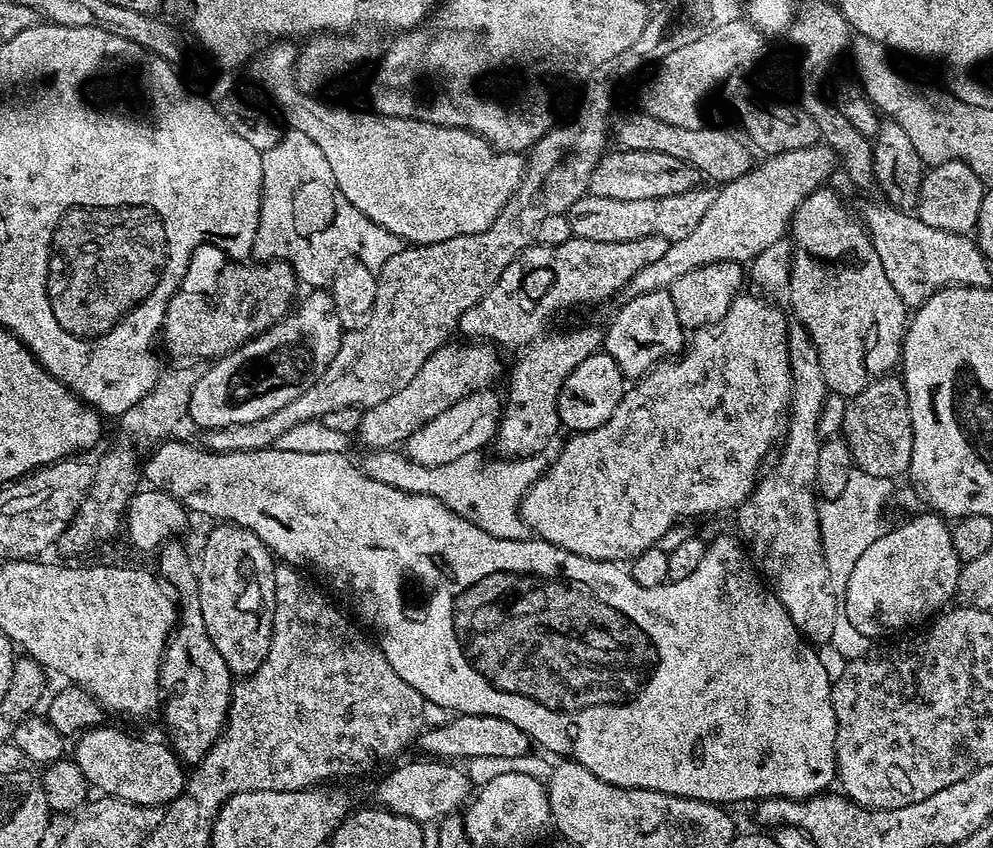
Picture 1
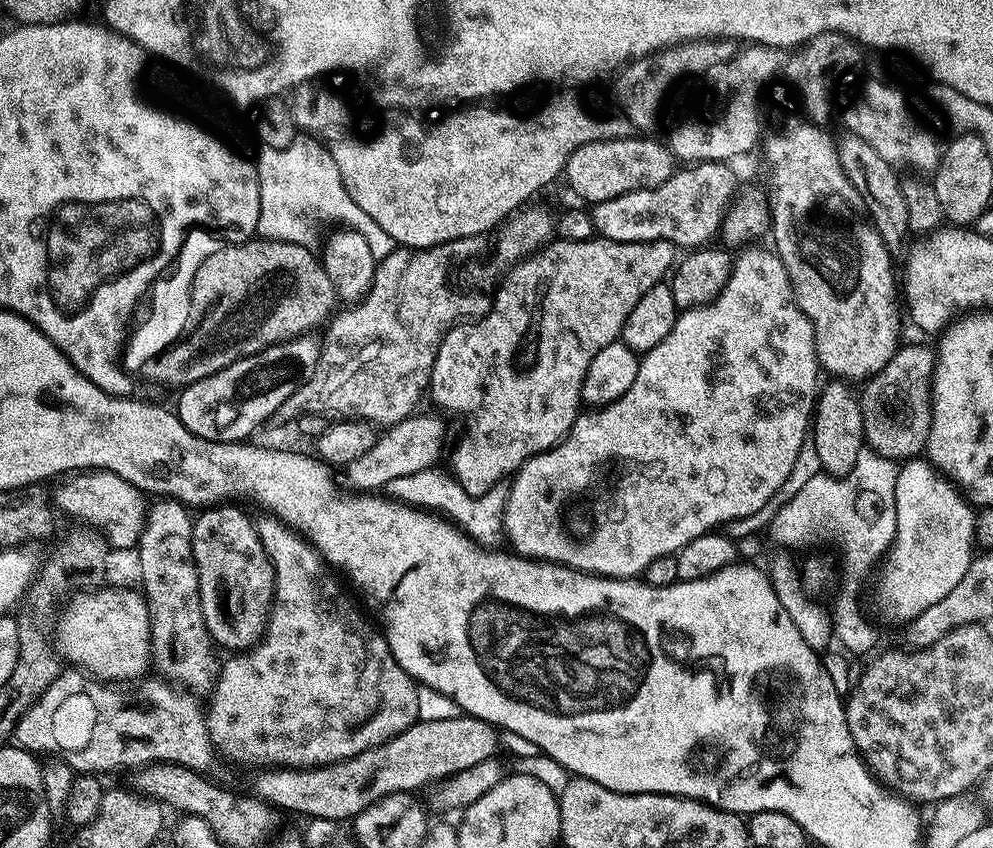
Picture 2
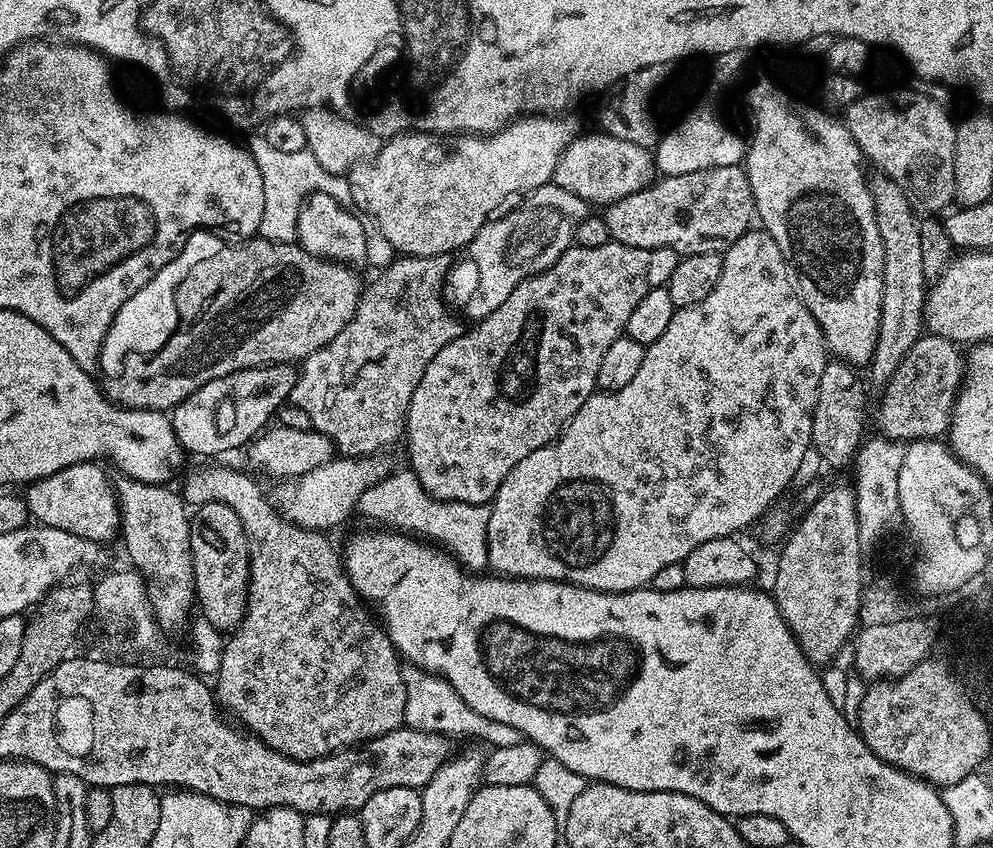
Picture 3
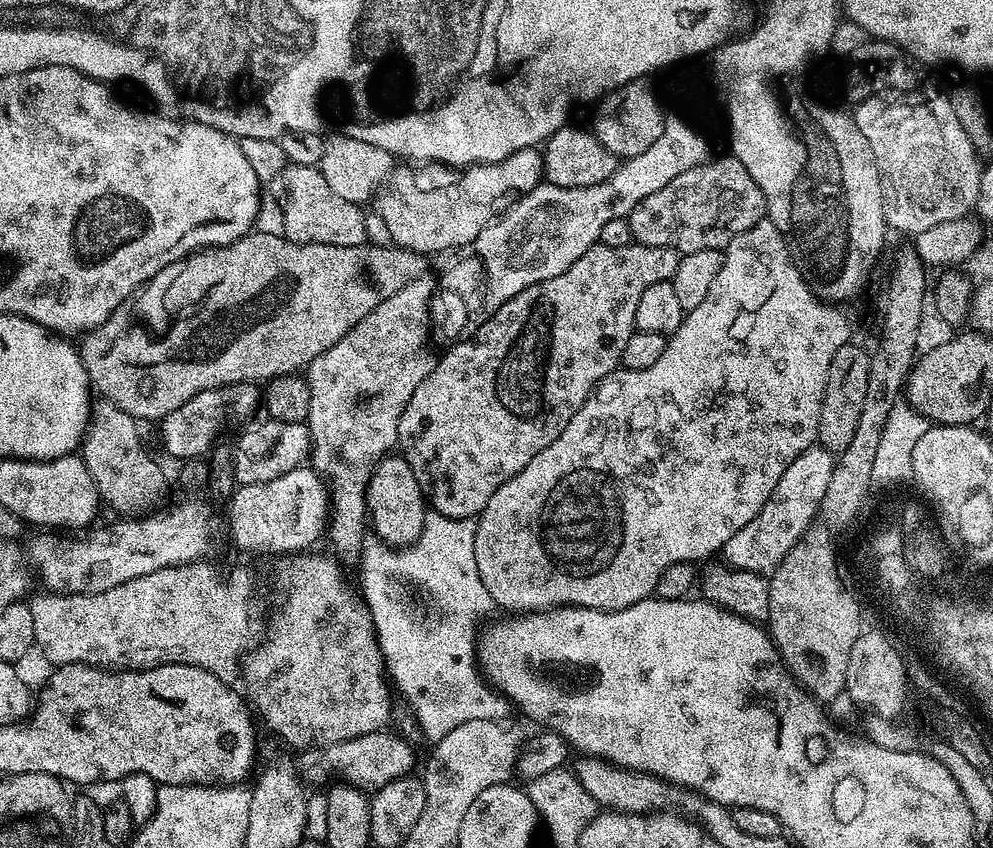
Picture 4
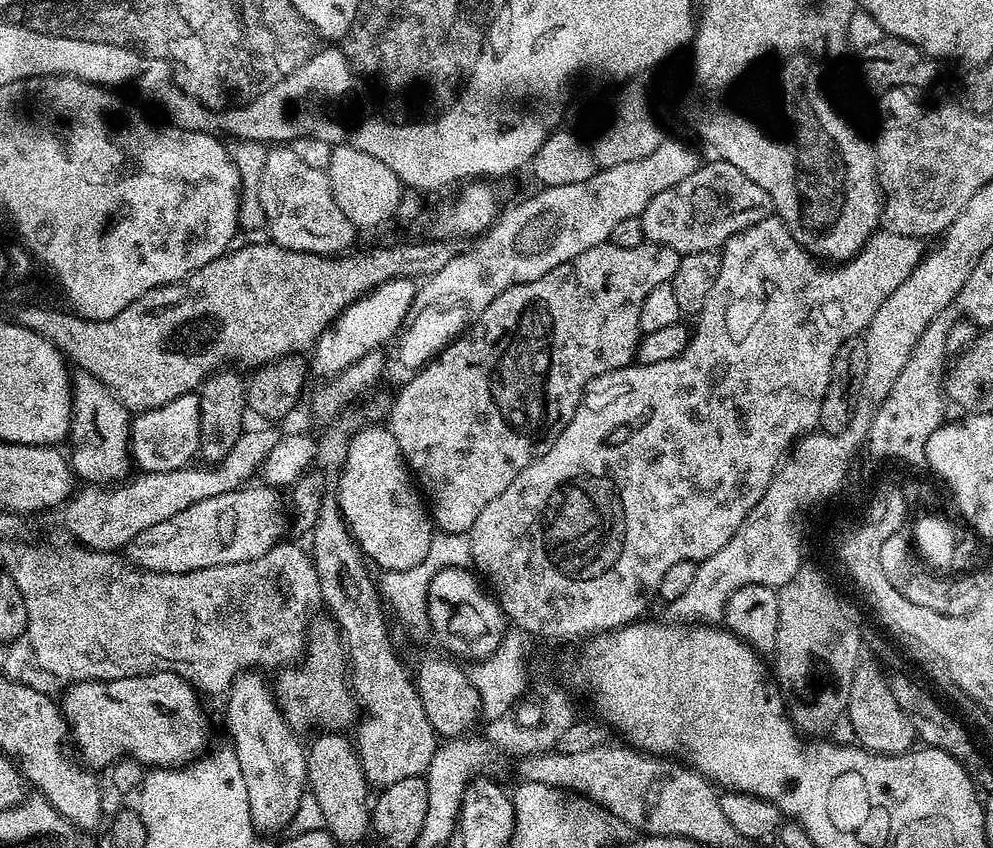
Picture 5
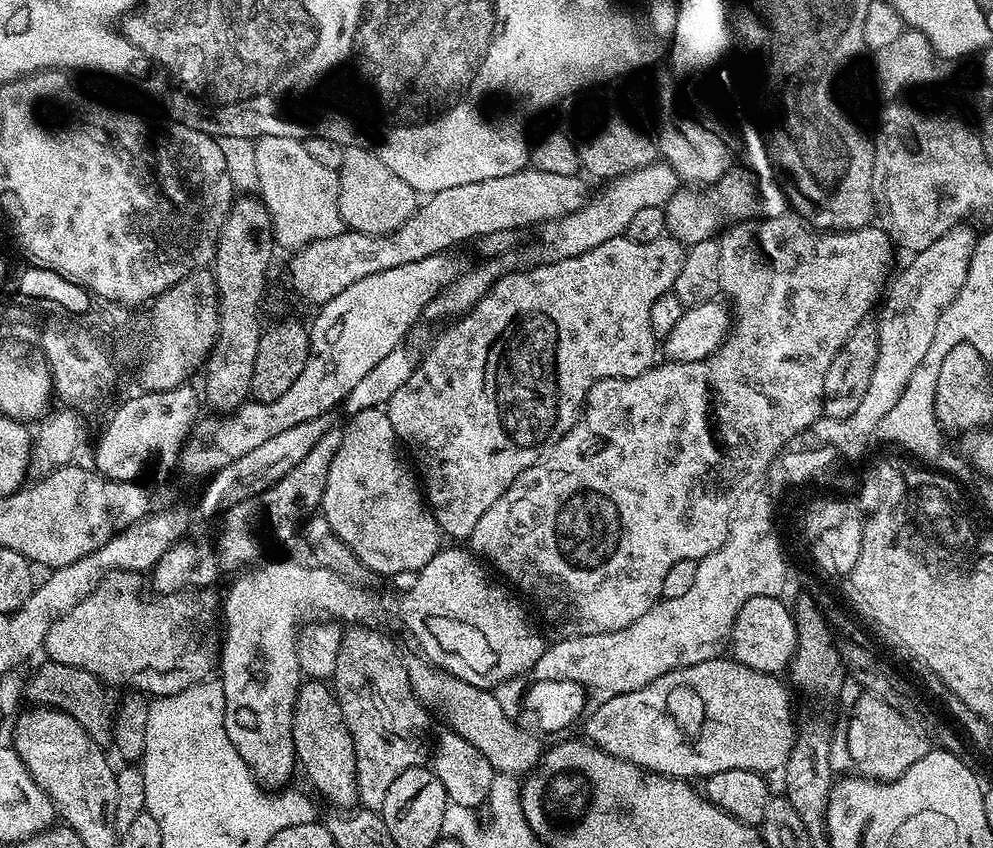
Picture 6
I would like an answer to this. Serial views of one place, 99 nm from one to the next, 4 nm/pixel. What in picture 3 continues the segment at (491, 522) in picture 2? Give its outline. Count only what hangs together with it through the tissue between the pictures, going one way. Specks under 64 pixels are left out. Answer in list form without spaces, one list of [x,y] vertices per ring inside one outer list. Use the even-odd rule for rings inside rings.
[[[410,470],[393,471],[388,475],[379,486],[372,489],[370,498],[360,501],[358,512],[368,520],[377,520],[380,523],[377,525],[415,534],[443,546],[469,573],[478,574],[488,568],[488,523],[491,507],[488,504],[435,500]]]

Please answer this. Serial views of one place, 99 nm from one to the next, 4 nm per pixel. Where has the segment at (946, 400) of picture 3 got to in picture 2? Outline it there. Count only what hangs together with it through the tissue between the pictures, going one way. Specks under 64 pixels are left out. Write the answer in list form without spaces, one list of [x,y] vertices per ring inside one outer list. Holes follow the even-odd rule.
[[[920,344],[901,346],[896,349],[894,358],[878,370],[863,385],[864,393],[859,393],[858,399],[862,410],[862,426],[864,427],[864,439],[867,447],[872,451],[882,454],[886,458],[903,462],[915,460],[927,449],[928,435],[932,425],[932,370],[934,367],[934,352],[930,347],[923,348]]]

